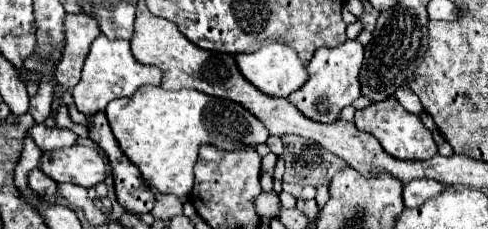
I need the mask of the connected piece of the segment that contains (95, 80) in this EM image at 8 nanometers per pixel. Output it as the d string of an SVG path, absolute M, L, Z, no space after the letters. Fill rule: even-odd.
M101 33L91 45L91 51L83 65L83 77L73 87L71 95L73 95L75 107L89 117L99 109L105 109L107 103L113 101L115 97L131 97L141 85L159 85L159 83L161 83L161 69L137 63L129 51L129 41L109 39L107 35Z

